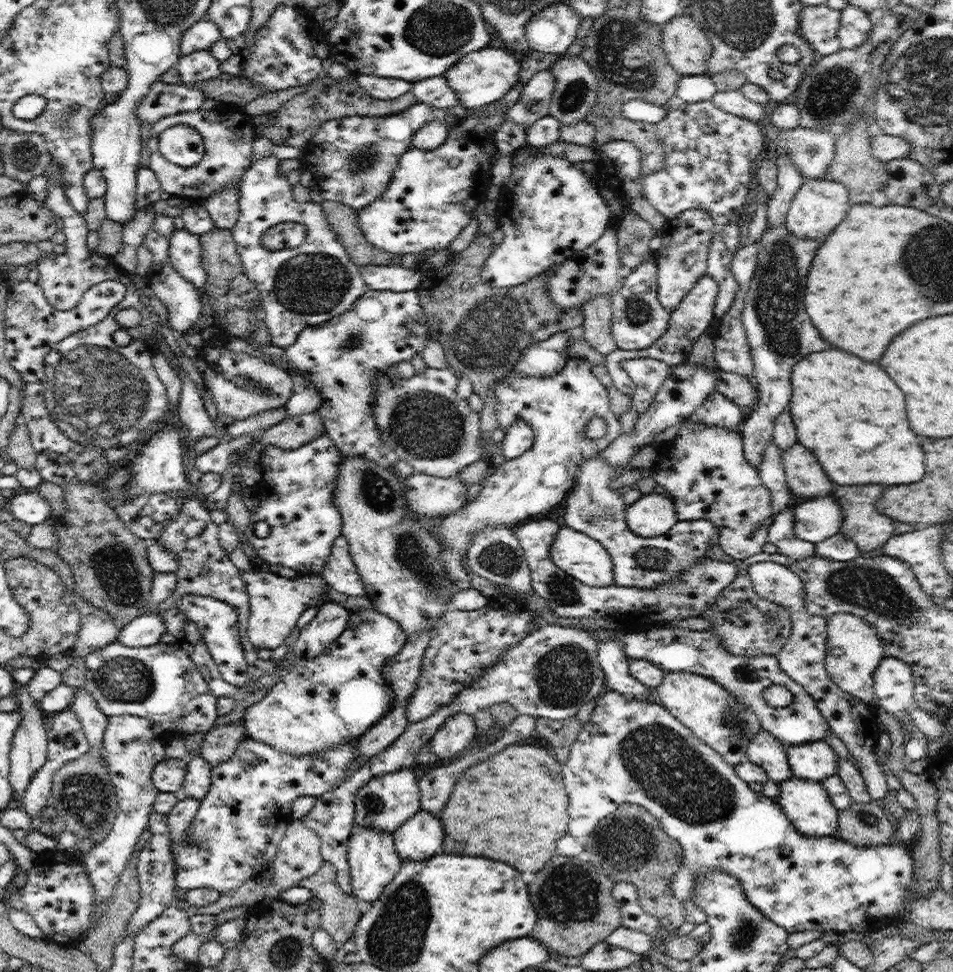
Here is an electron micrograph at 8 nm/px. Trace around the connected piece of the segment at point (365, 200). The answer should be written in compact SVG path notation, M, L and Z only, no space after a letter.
M416 103L404 112L399 112L388 116L346 116L327 120L324 124L318 126L314 136L304 146L304 155L299 157L299 169L302 172L300 184L310 191L310 201L321 203L324 200L338 201L360 211L372 204L384 194L388 188L388 182L398 167L400 156L410 150L410 142L414 134L428 122L438 120L444 122L446 126L454 128L458 121L456 116L448 114L446 110L432 108L430 104Z

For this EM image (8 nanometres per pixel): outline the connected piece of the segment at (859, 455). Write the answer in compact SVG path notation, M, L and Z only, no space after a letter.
M844 350L812 352L800 360L792 370L792 418L796 424L798 442L816 454L824 474L840 484L912 484L924 476L924 450L918 436L912 432L906 410L904 394L896 382L876 364L862 362L858 356Z

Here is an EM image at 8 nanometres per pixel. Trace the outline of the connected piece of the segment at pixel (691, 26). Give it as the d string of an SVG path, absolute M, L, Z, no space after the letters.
M680 14L663 26L662 48L677 73L704 75L712 43L690 17Z

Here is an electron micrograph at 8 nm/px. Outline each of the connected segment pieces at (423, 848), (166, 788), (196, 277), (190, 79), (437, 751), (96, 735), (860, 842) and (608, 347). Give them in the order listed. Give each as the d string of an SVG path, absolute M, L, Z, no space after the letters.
M420 810L393 832L395 850L401 860L427 860L442 850L444 827L440 817Z
M170 758L158 761L152 771L152 782L160 792L180 794L187 773L188 759Z
M184 228L182 230L175 230L169 240L170 264L176 268L182 277L194 283L194 285L196 285L196 289L204 290L204 284L206 284L207 281L207 274L204 265L202 264L202 247L199 235Z
M199 50L182 56L176 64L181 84L197 86L200 82L220 76L220 61L209 50Z
M464 711L452 713L432 737L432 753L445 763L462 757L470 741L476 737L474 717Z
M83 687L75 690L75 697L71 704L71 709L75 711L80 719L82 730L90 744L90 751L98 750L100 757L104 752L102 736L108 726L109 717L98 708L94 698L84 690Z
M872 802L852 803L850 808L839 811L839 823L837 826L837 837L858 846L886 845L895 841L896 824L888 815L886 809Z
M602 294L582 306L584 336L596 352L604 356L618 348L611 333L612 294Z

